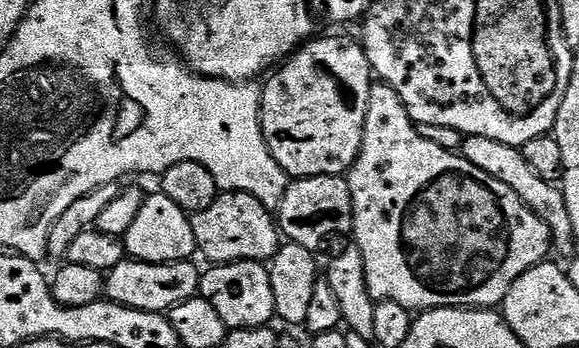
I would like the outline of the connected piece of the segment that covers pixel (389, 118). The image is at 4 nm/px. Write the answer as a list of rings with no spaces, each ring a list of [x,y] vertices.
[[[385,82],[371,84],[361,149],[345,178],[353,197],[353,243],[361,249],[365,281],[378,302],[397,301],[397,305],[412,313],[442,307],[495,309],[521,273],[552,254],[549,225],[530,211],[509,185],[489,177],[462,154],[446,151],[421,137],[401,97]]]

